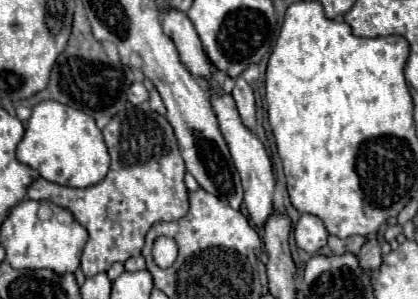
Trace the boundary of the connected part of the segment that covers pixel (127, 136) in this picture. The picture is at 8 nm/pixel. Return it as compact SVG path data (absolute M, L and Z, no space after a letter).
M147 104L133 106L109 120L103 128L103 138L109 148L111 168L101 182L89 188L69 188L37 178L27 190L27 198L31 200L47 200L71 210L77 222L89 232L81 256L85 276L95 276L109 270L115 262L141 254L145 234L155 222L179 220L189 210L189 192L183 182L185 164L165 116L151 112Z

